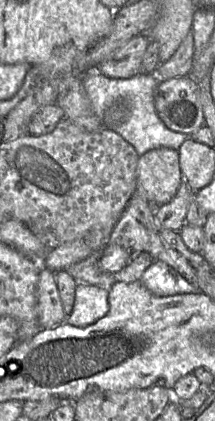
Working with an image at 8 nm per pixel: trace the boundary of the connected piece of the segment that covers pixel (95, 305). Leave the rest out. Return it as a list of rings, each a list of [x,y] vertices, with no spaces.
[[[78,284],[75,290],[73,309],[67,315],[66,322],[77,327],[87,326],[105,316],[108,310],[107,289]]]

